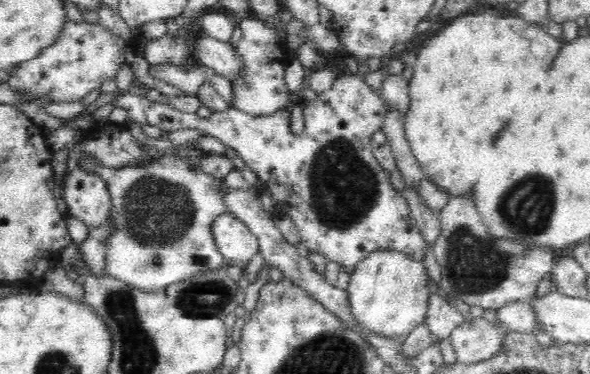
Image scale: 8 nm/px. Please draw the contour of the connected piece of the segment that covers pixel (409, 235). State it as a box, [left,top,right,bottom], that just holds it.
[113,71,429,274]

